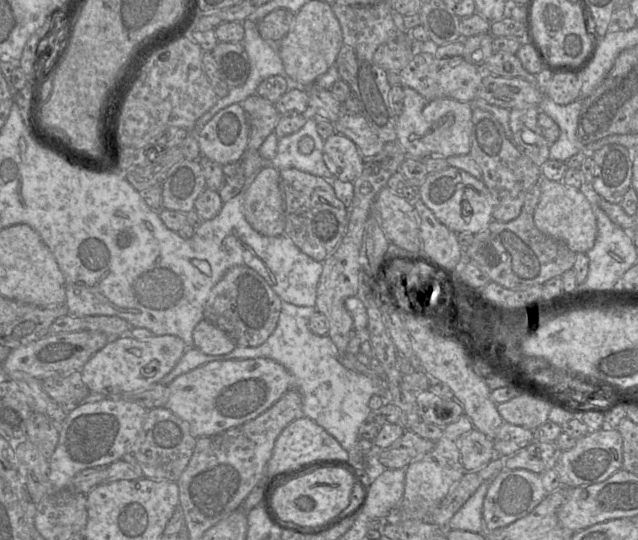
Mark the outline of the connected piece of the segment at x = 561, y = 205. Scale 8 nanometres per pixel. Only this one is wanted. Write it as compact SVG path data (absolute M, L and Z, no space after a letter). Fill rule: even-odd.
M541 178L541 195L535 208L533 220L535 226L545 235L565 243L575 253L587 253L594 245L597 236L597 220L594 214L594 198L589 194L590 186L585 184L577 189L562 181L555 182Z

